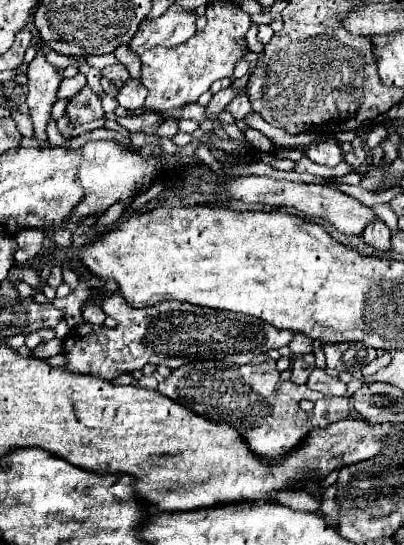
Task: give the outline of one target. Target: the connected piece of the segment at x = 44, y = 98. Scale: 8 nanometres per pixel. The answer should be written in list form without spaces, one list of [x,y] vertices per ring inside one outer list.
[[[39,43],[39,51],[37,51],[35,59],[29,63],[27,79],[29,79],[29,83],[27,83],[27,87],[29,87],[27,105],[31,111],[31,121],[35,125],[35,139],[45,141],[47,139],[45,125],[51,117],[51,109],[53,103],[57,101],[57,91],[59,91],[63,77],[45,59],[45,51],[43,51],[41,43]]]

